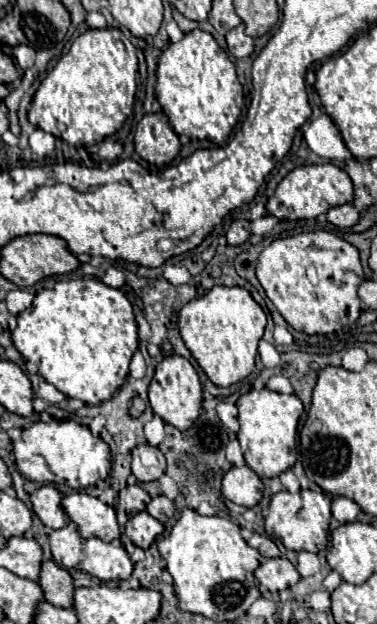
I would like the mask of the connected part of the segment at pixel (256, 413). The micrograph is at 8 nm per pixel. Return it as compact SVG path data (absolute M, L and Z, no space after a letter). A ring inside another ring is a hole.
M252 389L244 393L238 401L238 419L240 419L240 431L236 434L246 465L258 475L258 477L276 477L282 471L290 469L296 461L296 431L298 431L298 419L304 411L302 401L292 395L282 395L270 389Z

